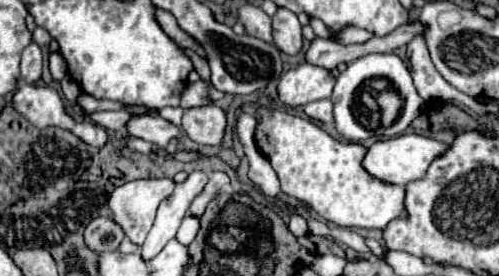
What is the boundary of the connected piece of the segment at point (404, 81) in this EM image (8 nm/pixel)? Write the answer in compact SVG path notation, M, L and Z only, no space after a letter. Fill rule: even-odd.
M382 53L382 55L366 55L366 57L360 57L356 59L354 63L350 63L336 79L336 85L334 85L334 93L332 93L332 103L334 103L334 119L336 119L336 129L338 133L342 133L346 139L350 141L364 141L368 137L398 137L404 133L404 129L412 123L414 117L418 117L418 113L424 109L426 101L418 95L418 91L414 89L414 83L412 83L412 77L410 77L410 71L408 71L408 65L404 59L400 59L398 55L394 53ZM374 77L384 77L392 83L394 91L398 91L398 85L400 85L400 99L402 99L402 107L400 107L400 113L398 117L394 119L394 123L390 127L382 127L380 123L380 107L376 103L376 99L366 93L364 89L364 83L368 79L374 79Z

